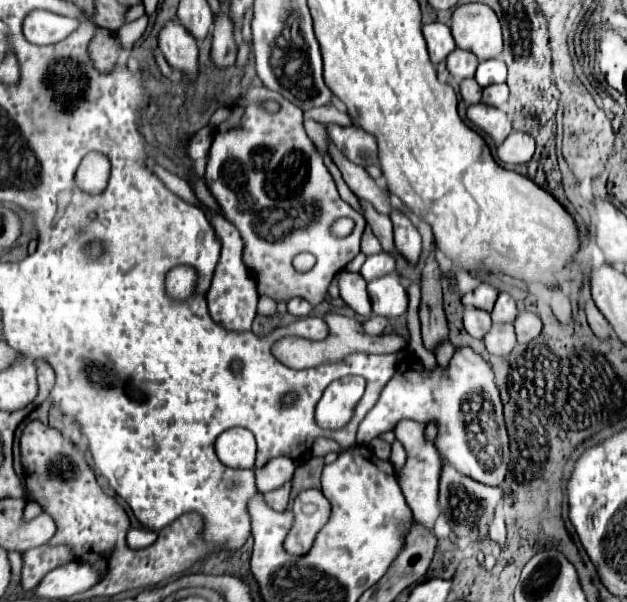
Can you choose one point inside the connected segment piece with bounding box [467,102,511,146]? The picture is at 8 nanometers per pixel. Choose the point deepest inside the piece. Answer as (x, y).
(491, 120)

